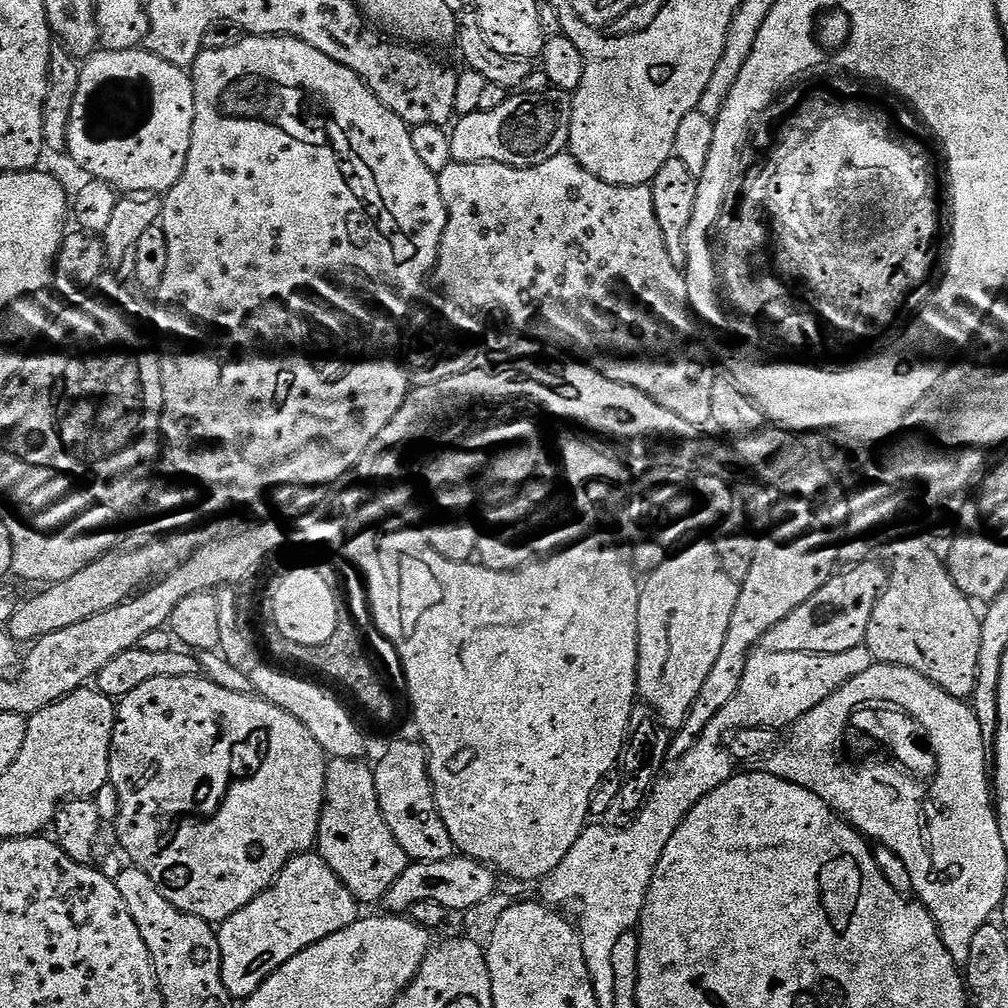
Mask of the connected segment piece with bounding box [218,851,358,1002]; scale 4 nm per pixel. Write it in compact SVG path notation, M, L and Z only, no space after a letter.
M311 851L292 856L271 888L219 925L222 982L226 990L237 1002L247 1000L267 976L290 962L290 958L322 942L322 938L346 930L358 918L356 908L354 894L346 890L342 878L326 866L319 854Z

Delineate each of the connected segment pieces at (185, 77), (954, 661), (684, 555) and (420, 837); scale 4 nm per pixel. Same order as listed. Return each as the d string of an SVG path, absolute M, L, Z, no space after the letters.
M143 47L131 48L130 50L114 50L105 52L97 50L83 61L80 69L80 81L78 82L78 94L74 94L74 106L70 110L70 126L68 127L68 143L66 152L72 155L72 160L80 168L88 171L89 177L105 180L117 193L127 194L130 192L159 192L167 193L182 178L186 158L190 154L190 138L194 126L194 86L192 77L185 69L166 62L166 58L158 58L145 50Z
M901 538L887 545L886 553L892 559L892 568L887 569L888 587L878 598L874 606L874 614L870 614L870 626L864 644L870 650L873 661L882 664L893 664L909 668L922 678L934 682L946 694L958 700L967 701L974 690L974 682L978 678L978 650L982 630L982 619L979 611L975 612L973 601L958 590L948 573L948 565L943 559L936 557L936 552L924 538Z
M711 539L687 544L673 551L662 566L647 573L638 602L636 690L639 699L643 703L645 700L656 711L655 719L668 730L679 730L686 722L686 714L690 714L690 706L694 706L694 698L698 698L706 677L722 651L722 642L726 642L726 630L730 630L730 618L734 614L734 606L738 606L740 593L740 585L730 578L730 574L726 574L726 570L722 570L716 545Z
M400 740L390 745L381 754L380 761L375 761L372 773L374 790L378 790L378 806L382 810L382 818L386 818L386 826L390 826L390 834L394 834L398 846L406 850L409 861L451 860L457 855L457 850L450 838L450 830L446 830L446 822L442 822L438 814L428 773L428 753L423 744L412 740Z

